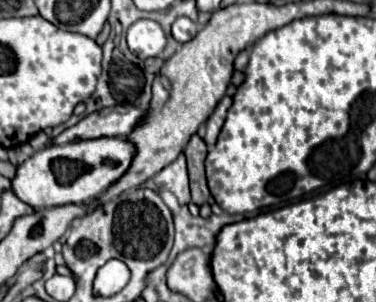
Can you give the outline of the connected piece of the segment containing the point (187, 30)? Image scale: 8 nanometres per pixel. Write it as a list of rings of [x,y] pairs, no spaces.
[[[180,16],[174,24],[172,24],[172,36],[178,40],[178,42],[188,42],[196,36],[198,32],[198,26],[196,22],[192,22],[190,18],[186,16]]]

